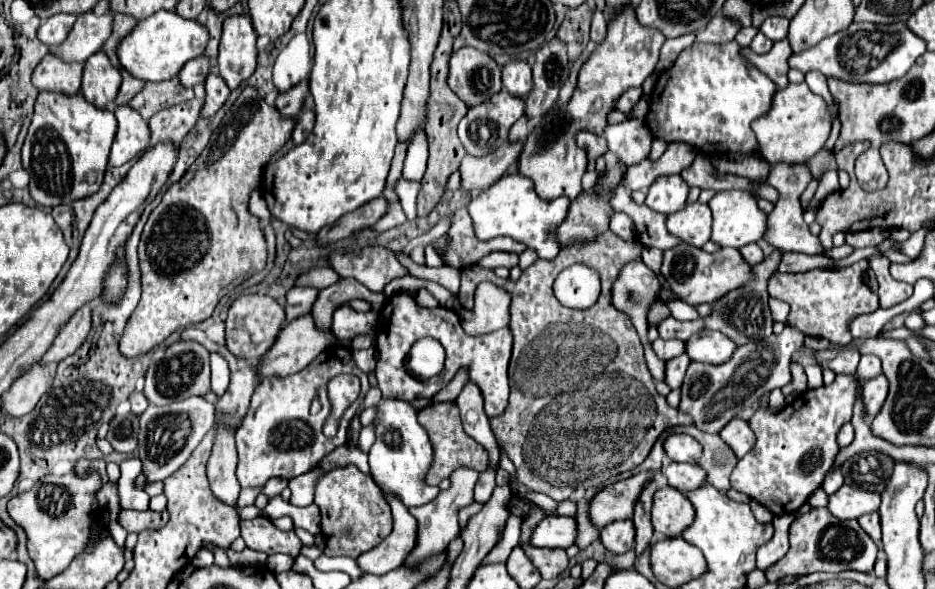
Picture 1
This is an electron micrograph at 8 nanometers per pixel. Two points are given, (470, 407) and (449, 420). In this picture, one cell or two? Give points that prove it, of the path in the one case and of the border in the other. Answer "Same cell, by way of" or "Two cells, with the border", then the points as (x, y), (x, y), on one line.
Two cells, with the border (456, 401), (463, 429), (469, 437), (472, 437), (478, 444), (482, 445), (482, 448), (486, 449), (489, 456), (489, 467)

